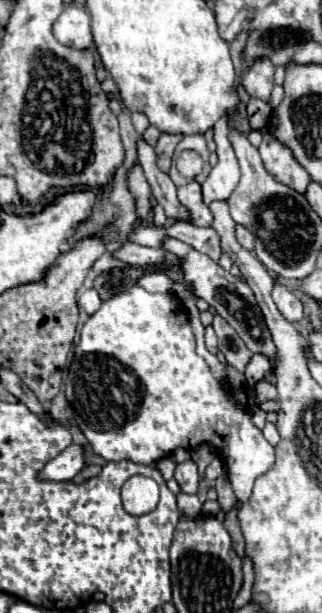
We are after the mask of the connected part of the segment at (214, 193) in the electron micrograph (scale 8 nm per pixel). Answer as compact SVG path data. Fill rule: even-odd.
M215 124L215 144L217 144L217 164L211 168L211 174L203 182L203 200L205 204L225 200L233 194L239 184L241 172L235 152L227 140L229 124Z

